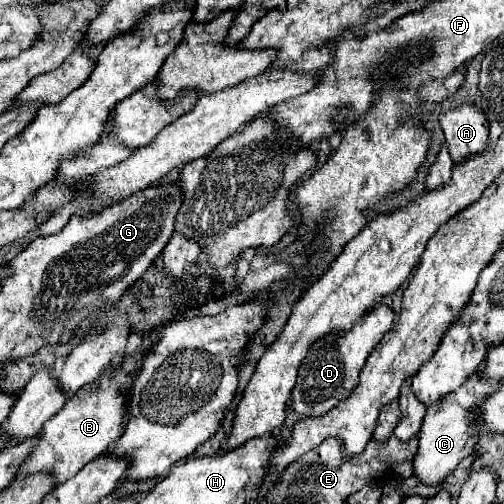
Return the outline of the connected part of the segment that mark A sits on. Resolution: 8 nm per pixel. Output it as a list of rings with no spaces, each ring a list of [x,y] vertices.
[[[472,105],[444,111],[440,115],[440,125],[454,165],[460,165],[488,147],[488,121],[484,113]]]

